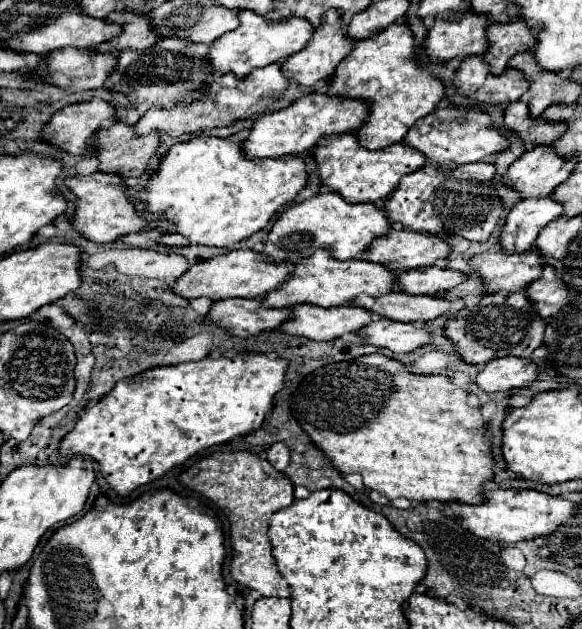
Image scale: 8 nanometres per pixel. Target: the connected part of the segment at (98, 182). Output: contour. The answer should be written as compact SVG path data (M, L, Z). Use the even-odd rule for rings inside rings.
M92 173L86 177L74 175L66 179L66 187L76 195L74 201L76 207L70 217L70 223L82 237L106 245L116 241L124 233L140 233L148 229L148 223L142 217L138 217L134 203L128 201L124 195L126 187L122 185L122 177L108 175L108 173Z

